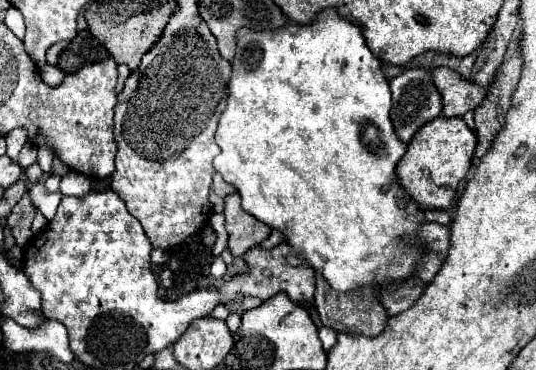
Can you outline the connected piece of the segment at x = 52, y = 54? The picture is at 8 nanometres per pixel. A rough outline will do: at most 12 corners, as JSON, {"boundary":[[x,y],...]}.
{"boundary":[[70,41],[54,44],[46,52],[46,61],[57,65],[60,53]]}

